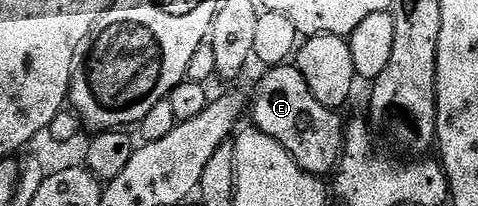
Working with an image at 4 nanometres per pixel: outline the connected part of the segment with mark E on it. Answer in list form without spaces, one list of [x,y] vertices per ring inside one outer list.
[[[282,65],[264,72],[257,87],[257,100],[252,100],[251,115],[256,130],[267,133],[291,153],[291,157],[307,173],[329,177],[336,172],[341,155],[345,152],[346,124],[336,110],[325,107],[307,89],[303,73],[295,65]]]

